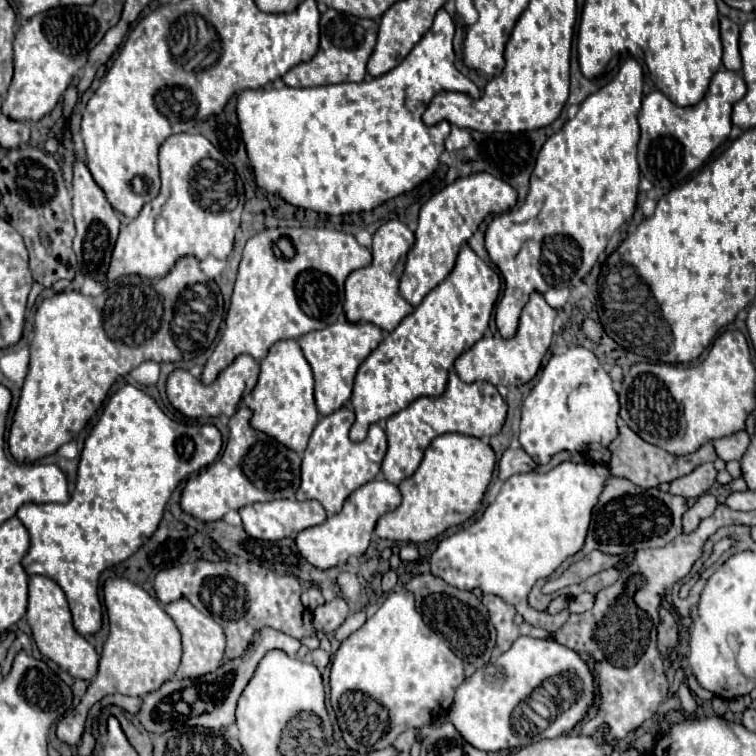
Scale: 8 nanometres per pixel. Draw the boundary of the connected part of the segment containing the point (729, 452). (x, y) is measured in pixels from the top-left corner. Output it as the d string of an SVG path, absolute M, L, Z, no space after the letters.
M737 431L735 435L723 437L723 439L715 439L713 447L717 451L717 455L723 461L733 461L733 459L741 459L741 455L745 453L749 445L749 435L745 431Z

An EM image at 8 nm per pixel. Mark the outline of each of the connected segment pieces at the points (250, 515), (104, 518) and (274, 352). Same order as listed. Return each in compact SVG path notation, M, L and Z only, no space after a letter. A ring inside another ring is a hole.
M273 499L267 503L251 503L239 509L245 531L255 539L279 541L283 537L291 537L307 527L319 525L327 519L327 513L319 501L291 501L291 499Z
M127 383L109 397L99 421L85 439L79 459L77 487L71 499L65 505L25 503L19 507L17 517L29 531L31 539L29 551L23 557L21 565L27 575L45 575L55 583L59 583L71 607L73 627L81 635L91 635L101 629L101 603L97 595L99 575L107 567L113 567L131 557L143 543L149 541L179 481L211 465L217 459L219 451L221 451L221 433L215 425L175 423L159 409L159 405L149 395Z
M281 339L271 345L267 357L261 361L259 381L251 396L253 399L247 401L253 412L251 427L271 435L287 449L303 453L307 449L307 439L319 421L319 413L313 401L313 373L295 339Z

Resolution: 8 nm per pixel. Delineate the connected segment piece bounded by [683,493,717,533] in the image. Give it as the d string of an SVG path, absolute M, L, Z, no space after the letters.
M703 493L701 497L697 497L697 501L683 515L683 531L691 533L701 519L713 515L715 507L717 507L717 499L711 493Z

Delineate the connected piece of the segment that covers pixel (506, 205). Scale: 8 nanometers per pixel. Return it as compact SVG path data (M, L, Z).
M473 173L469 177L461 177L435 193L429 201L421 205L419 225L415 231L415 245L411 247L405 263L405 271L399 281L399 293L413 305L419 305L419 299L451 271L455 265L455 255L461 245L477 231L479 223L491 213L505 213L517 203L515 189L489 173Z

